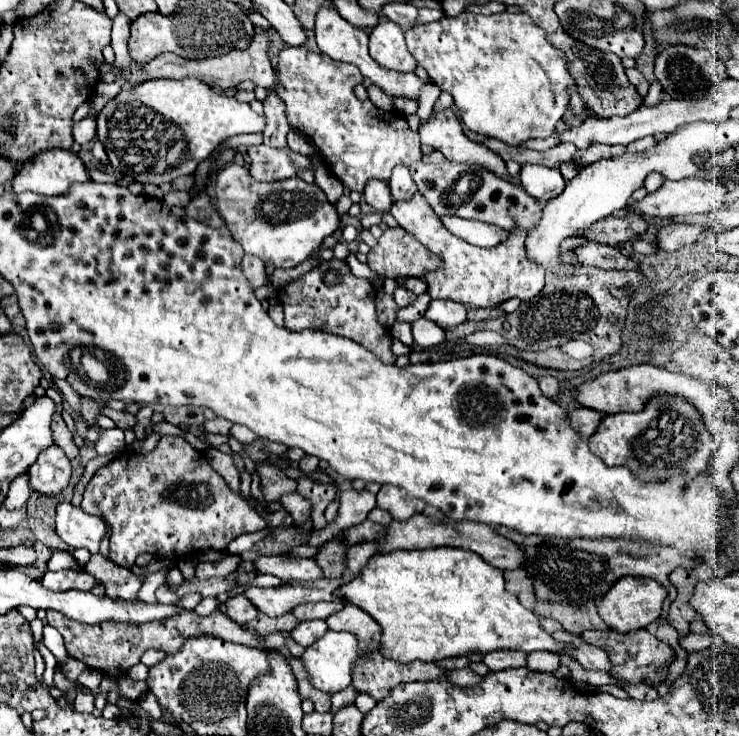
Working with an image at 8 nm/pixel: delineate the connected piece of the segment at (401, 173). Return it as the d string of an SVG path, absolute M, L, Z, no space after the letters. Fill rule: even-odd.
M396 166L396 170L392 172L392 178L390 178L388 186L390 186L394 202L410 200L416 194L416 184L412 182L410 170L406 166Z

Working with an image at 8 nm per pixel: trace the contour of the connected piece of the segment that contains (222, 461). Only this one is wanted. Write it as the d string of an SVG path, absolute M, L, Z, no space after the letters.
M208 448L205 454L212 468L214 468L214 470L216 470L216 472L218 472L218 474L220 474L224 478L224 480L226 480L226 483L228 484L230 489L240 494L239 472L234 464L231 455L222 453L213 448Z

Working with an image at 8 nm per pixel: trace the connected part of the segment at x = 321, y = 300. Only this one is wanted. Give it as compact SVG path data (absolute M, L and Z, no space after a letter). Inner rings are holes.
M322 260L318 268L310 270L302 278L290 282L282 292L280 292L280 302L284 306L286 314L286 328L292 332L312 328L312 330L324 330L330 334L346 336L360 346L366 346L374 356L378 356L384 364L394 364L396 356L390 350L392 336L384 326L376 322L376 306L374 306L374 286L362 278L356 278L348 264L342 260ZM328 270L340 272L340 282L338 284L326 284L324 274Z

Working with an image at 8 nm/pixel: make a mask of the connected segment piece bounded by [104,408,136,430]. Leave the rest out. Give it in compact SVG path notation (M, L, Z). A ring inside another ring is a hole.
M106 408L104 414L106 414L108 418L112 418L112 420L116 422L116 426L122 428L122 430L132 430L132 428L136 426L136 416L128 414L128 412L116 412L116 410L112 410L112 408Z

